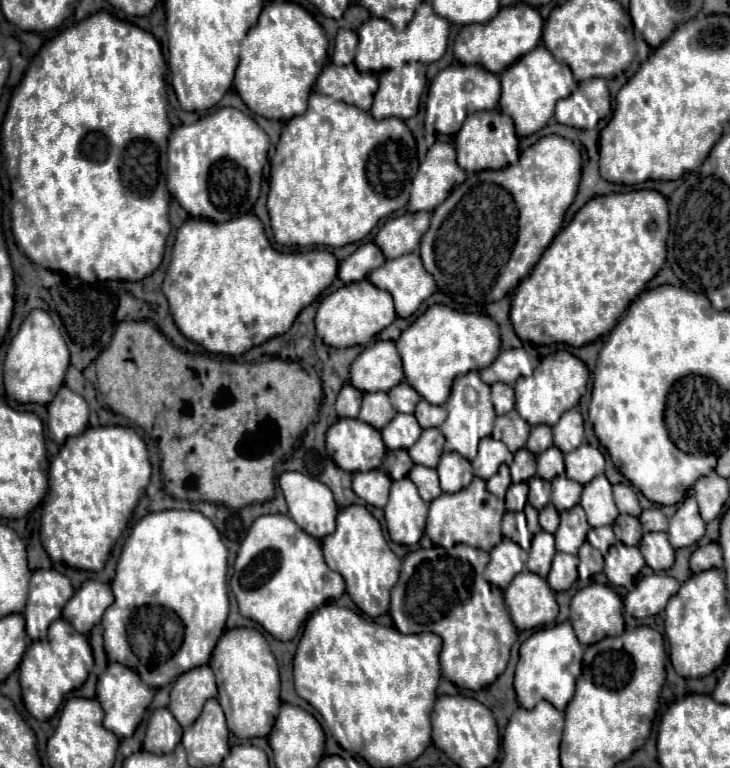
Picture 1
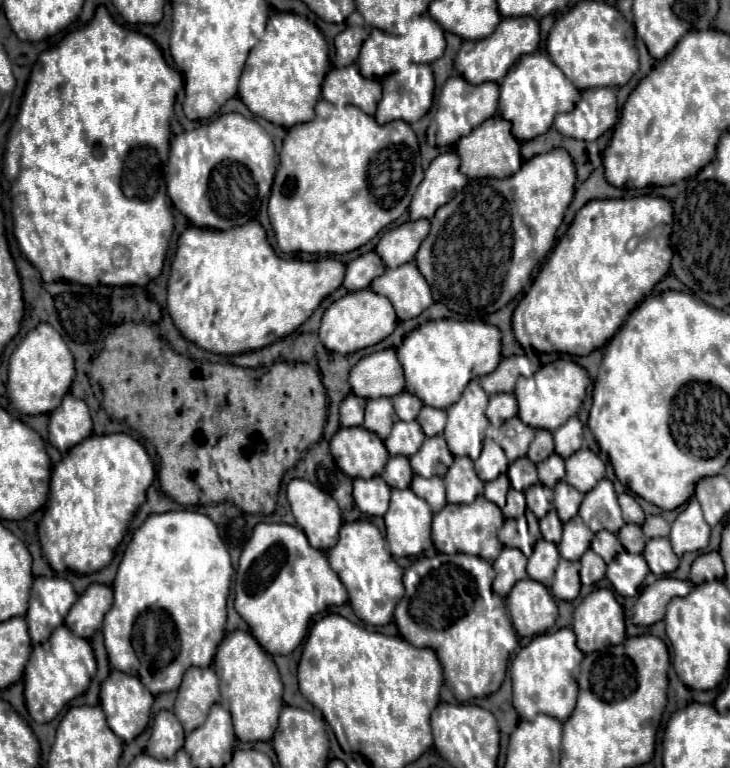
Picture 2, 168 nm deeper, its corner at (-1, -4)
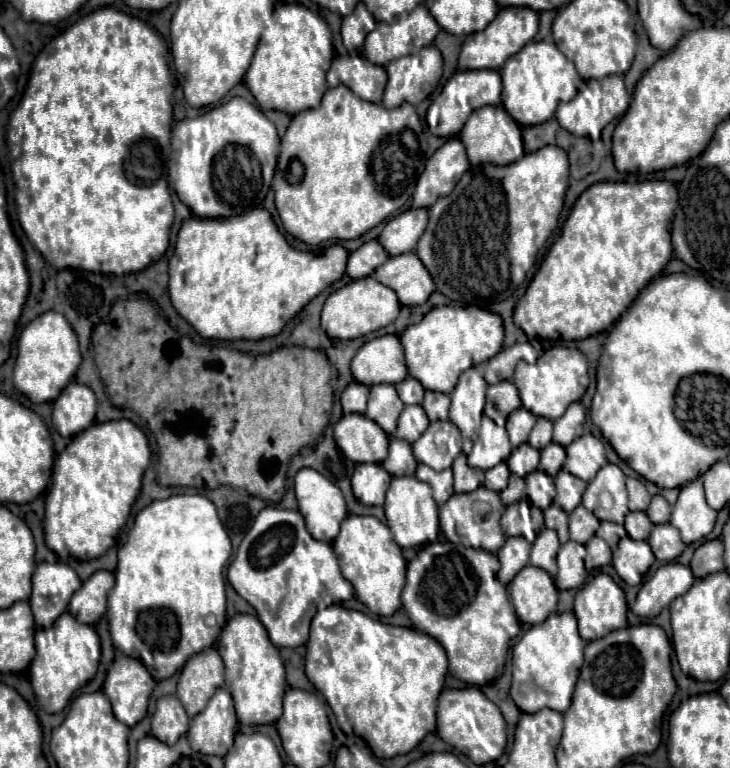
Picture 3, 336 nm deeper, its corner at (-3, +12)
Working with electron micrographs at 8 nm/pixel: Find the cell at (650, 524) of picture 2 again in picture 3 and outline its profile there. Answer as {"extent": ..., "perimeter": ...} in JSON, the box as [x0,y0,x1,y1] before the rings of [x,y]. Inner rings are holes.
{"extent":[647,496,671,524],"perimeter":[[[655,496],[647,508],[647,516],[653,524],[665,524],[665,522],[669,522],[671,506],[667,504],[667,500],[663,496]]]}

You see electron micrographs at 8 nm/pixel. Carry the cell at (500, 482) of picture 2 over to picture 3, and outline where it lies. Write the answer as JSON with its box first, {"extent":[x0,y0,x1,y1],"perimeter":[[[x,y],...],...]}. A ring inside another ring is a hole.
{"extent":[483,462,511,492],"perimeter":[[[501,462],[501,464],[497,464],[497,466],[493,466],[491,470],[487,470],[487,472],[485,472],[485,482],[483,482],[483,486],[493,488],[495,492],[501,492],[501,490],[505,490],[505,488],[507,488],[509,474],[511,474],[511,472],[509,472],[507,464],[505,464],[505,462]]]}

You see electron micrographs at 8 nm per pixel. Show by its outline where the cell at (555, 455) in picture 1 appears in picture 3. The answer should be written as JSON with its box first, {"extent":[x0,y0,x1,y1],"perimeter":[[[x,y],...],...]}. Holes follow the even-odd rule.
{"extent":[539,442,565,476],"perimeter":[[[551,442],[547,448],[541,450],[541,464],[539,464],[539,470],[547,472],[549,476],[555,476],[561,468],[563,468],[563,462],[565,462],[565,448],[561,444],[555,444]]]}

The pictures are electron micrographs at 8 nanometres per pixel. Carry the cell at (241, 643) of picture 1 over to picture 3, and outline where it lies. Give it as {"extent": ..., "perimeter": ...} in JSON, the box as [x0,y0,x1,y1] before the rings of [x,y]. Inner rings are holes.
{"extent":[217,614,285,726],"perimeter":[[[237,614],[233,616],[221,636],[219,636],[219,642],[217,642],[217,650],[225,662],[225,682],[227,682],[227,688],[233,696],[233,702],[235,702],[235,712],[237,712],[237,718],[241,724],[247,724],[247,726],[255,726],[255,724],[275,724],[283,712],[283,694],[285,694],[285,666],[281,662],[281,656],[279,656],[279,650],[277,646],[271,644],[263,624],[257,620],[257,616],[251,616],[251,614]]]}

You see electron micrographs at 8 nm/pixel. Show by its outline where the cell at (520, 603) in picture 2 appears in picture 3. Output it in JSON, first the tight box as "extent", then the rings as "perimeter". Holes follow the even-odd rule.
{"extent":[507,566,557,624],"perimeter":[[[525,566],[507,584],[507,590],[519,620],[525,624],[541,624],[541,620],[557,610],[557,588],[553,578],[537,566]]]}

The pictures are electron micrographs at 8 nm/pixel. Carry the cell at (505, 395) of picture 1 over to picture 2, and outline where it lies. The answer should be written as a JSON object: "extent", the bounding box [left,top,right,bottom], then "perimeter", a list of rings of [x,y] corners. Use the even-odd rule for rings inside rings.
{"extent":[487,394,517,428],"perimeter":[[[493,394],[487,406],[487,418],[493,428],[499,428],[503,420],[509,420],[517,414],[517,400],[513,394]]]}

